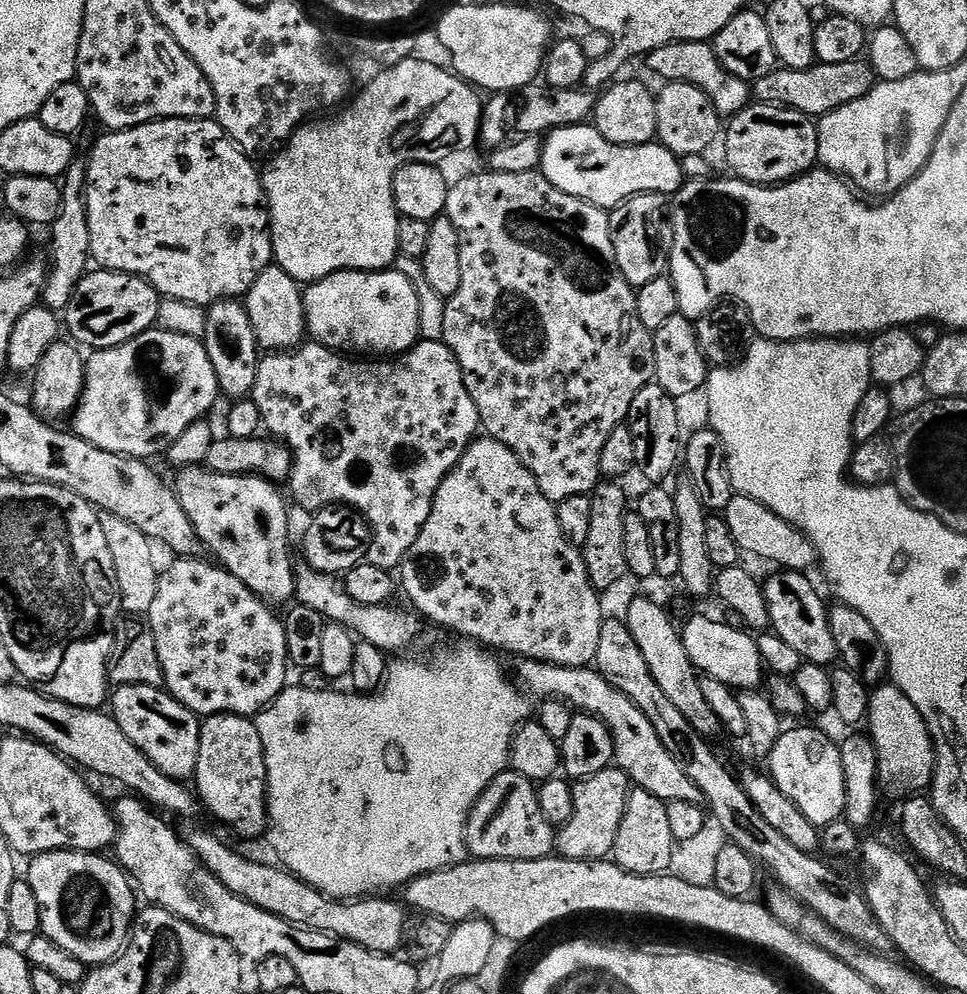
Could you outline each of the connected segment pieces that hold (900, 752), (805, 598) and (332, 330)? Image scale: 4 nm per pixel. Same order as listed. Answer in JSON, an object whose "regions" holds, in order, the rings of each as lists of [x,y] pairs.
{"regions":[[[[885,683],[871,693],[866,727],[876,745],[876,757],[880,760],[878,780],[883,791],[885,788],[892,796],[911,798],[927,793],[933,787],[936,748],[932,745],[932,732],[928,729],[928,723],[918,706],[914,706],[914,702],[910,702],[910,698],[906,698],[906,694],[895,684]]],[[[780,570],[776,573],[777,576],[763,581],[764,597],[772,619],[771,631],[780,636],[791,649],[798,650],[804,662],[825,666],[835,665],[838,653],[832,627],[828,621],[829,605],[824,605],[819,590],[807,580],[808,576],[803,571]]],[[[336,272],[324,280],[307,285],[304,292],[304,309],[308,319],[308,336],[315,343],[341,354],[375,354],[384,358],[389,354],[403,354],[420,343],[420,306],[410,278],[401,272]]]]}

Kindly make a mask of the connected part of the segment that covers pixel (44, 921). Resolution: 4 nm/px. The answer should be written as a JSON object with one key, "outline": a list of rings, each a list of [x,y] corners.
{"outline":[[[44,852],[31,857],[26,873],[38,898],[40,932],[85,966],[116,959],[127,948],[138,915],[133,881],[115,859],[106,857],[91,852]]]}

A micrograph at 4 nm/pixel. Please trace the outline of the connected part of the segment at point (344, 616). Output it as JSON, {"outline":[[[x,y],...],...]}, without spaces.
{"outline":[[[304,566],[299,569],[296,578],[296,595],[295,599],[299,603],[310,606],[310,610],[322,614],[322,618],[327,620],[330,624],[341,624],[350,629],[363,643],[370,646],[378,646],[386,654],[393,654],[392,652],[400,652],[396,654],[404,654],[408,647],[415,642],[420,636],[420,624],[422,620],[415,611],[407,610],[403,612],[400,608],[392,608],[388,604],[379,604],[378,606],[366,606],[362,602],[354,602],[354,598],[350,598],[348,593],[348,585],[343,579],[335,576],[325,576],[323,572],[315,572],[313,568]]]}

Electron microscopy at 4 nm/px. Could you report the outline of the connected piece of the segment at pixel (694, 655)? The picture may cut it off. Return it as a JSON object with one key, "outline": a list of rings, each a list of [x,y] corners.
{"outline":[[[708,616],[690,617],[685,624],[682,624],[682,635],[686,654],[690,654],[690,662],[694,662],[696,671],[707,679],[717,680],[728,688],[740,692],[751,692],[765,683],[765,662],[759,652],[755,635],[735,629],[723,619],[711,620]]]}

